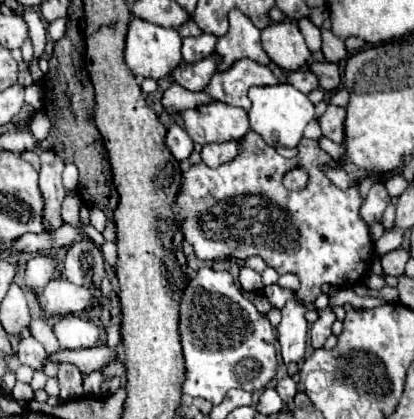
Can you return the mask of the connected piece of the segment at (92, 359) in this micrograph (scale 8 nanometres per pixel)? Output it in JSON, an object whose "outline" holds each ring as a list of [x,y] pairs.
{"outline":[[[106,344],[102,346],[96,346],[96,348],[88,348],[88,350],[68,350],[68,352],[58,352],[54,356],[48,356],[48,358],[54,358],[58,362],[72,362],[76,364],[84,374],[92,372],[92,370],[100,370],[106,360],[110,358],[110,348]]]}

